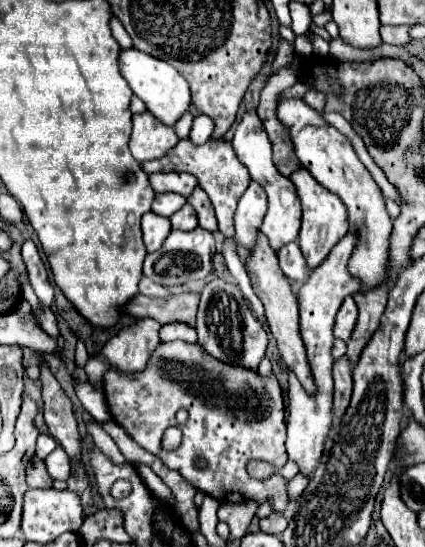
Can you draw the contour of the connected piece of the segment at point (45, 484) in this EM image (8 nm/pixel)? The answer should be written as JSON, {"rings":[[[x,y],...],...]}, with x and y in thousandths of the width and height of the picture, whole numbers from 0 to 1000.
{"rings":[[[78,835],[78,843],[64,854],[64,883],[73,894],[115,894],[120,890],[120,872],[111,868],[106,846],[87,835]]]}

